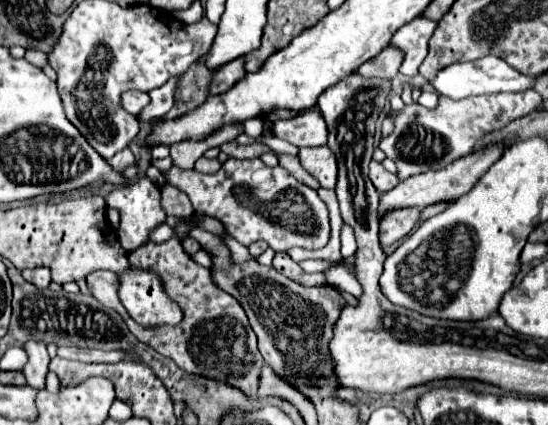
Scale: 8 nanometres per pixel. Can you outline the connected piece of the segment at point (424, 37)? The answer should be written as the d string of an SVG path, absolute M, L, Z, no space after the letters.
M417 17L411 23L403 25L393 35L391 43L403 51L403 63L399 67L399 71L403 75L409 75L409 77L417 75L417 69L427 55L427 43L429 43L435 27L437 27L435 21L425 19L425 17Z

